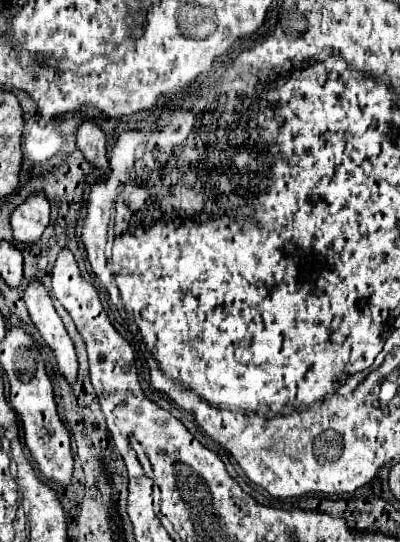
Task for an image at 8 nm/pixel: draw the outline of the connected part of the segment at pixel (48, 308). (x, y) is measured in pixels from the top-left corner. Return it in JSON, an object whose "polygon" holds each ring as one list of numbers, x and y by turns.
{"polygon":[[31,283,25,289,23,299,27,303,33,325,37,327,37,331,41,333,45,343,53,349,63,379,69,383,69,387,75,387,77,369,79,369,75,347,73,347,73,341,69,339,65,327,63,327,63,321,55,313,55,307,51,303,47,289,41,283]]}

